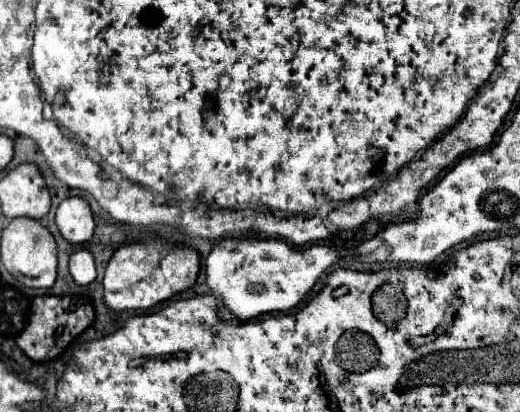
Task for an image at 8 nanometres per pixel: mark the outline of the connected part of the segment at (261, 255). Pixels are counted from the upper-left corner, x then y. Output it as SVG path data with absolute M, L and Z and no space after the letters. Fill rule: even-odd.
M221 239L205 259L207 267L207 285L221 295L225 307L235 319L249 321L261 313L275 313L275 311L287 311L299 305L299 301L309 295L311 287L317 283L317 279L334 265L342 257L337 250L323 245L314 244L307 249L295 249L279 239Z

